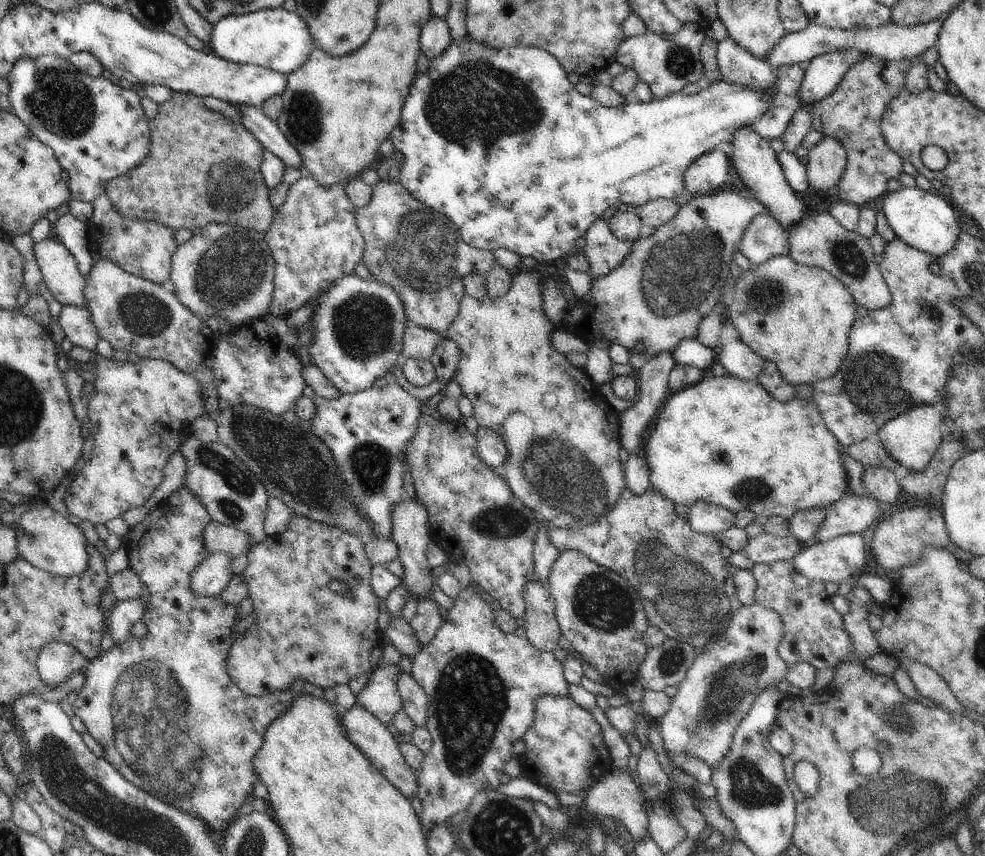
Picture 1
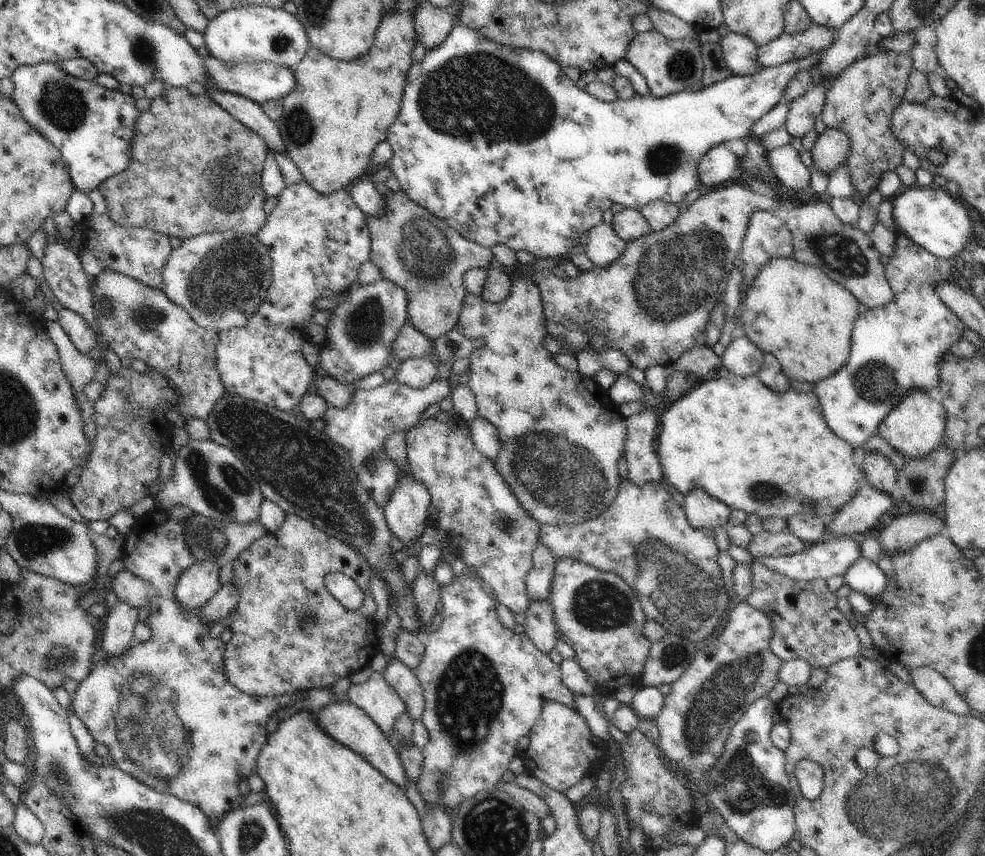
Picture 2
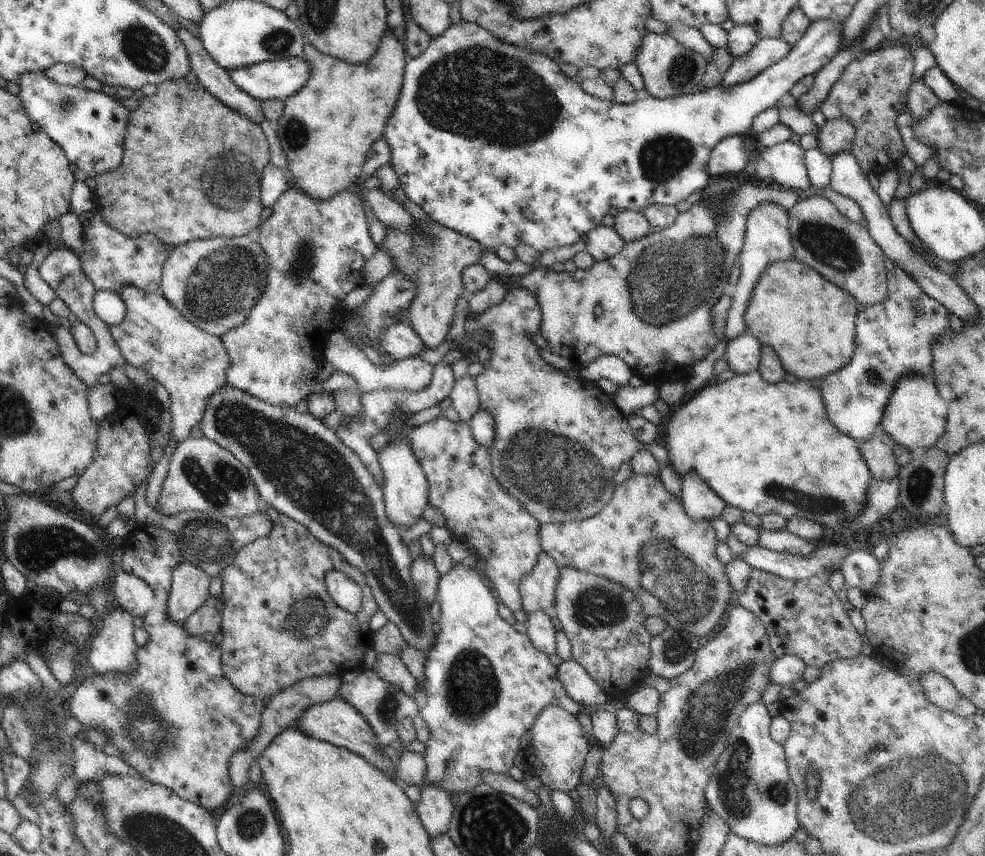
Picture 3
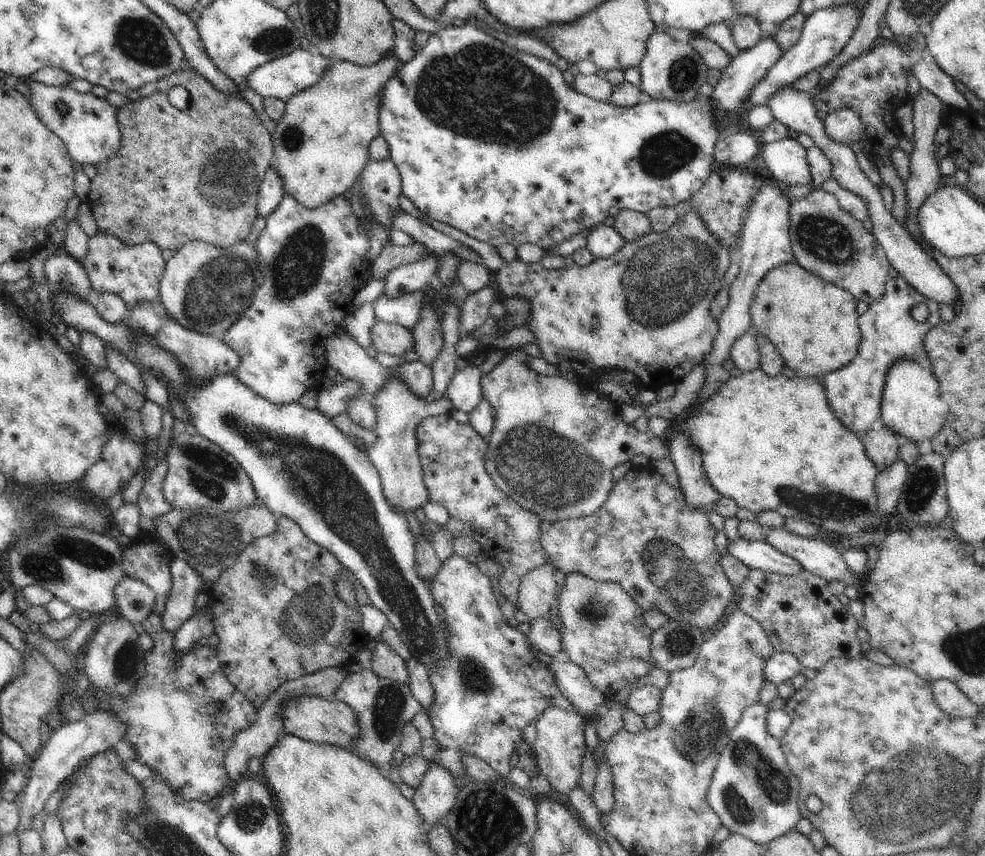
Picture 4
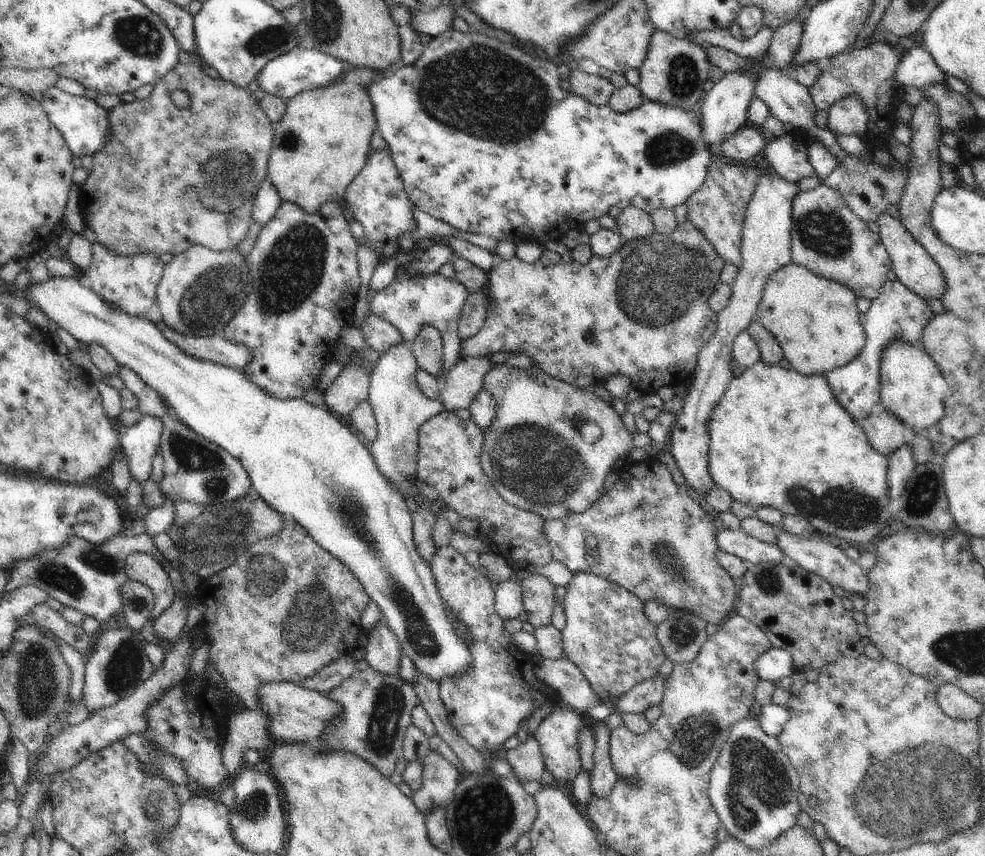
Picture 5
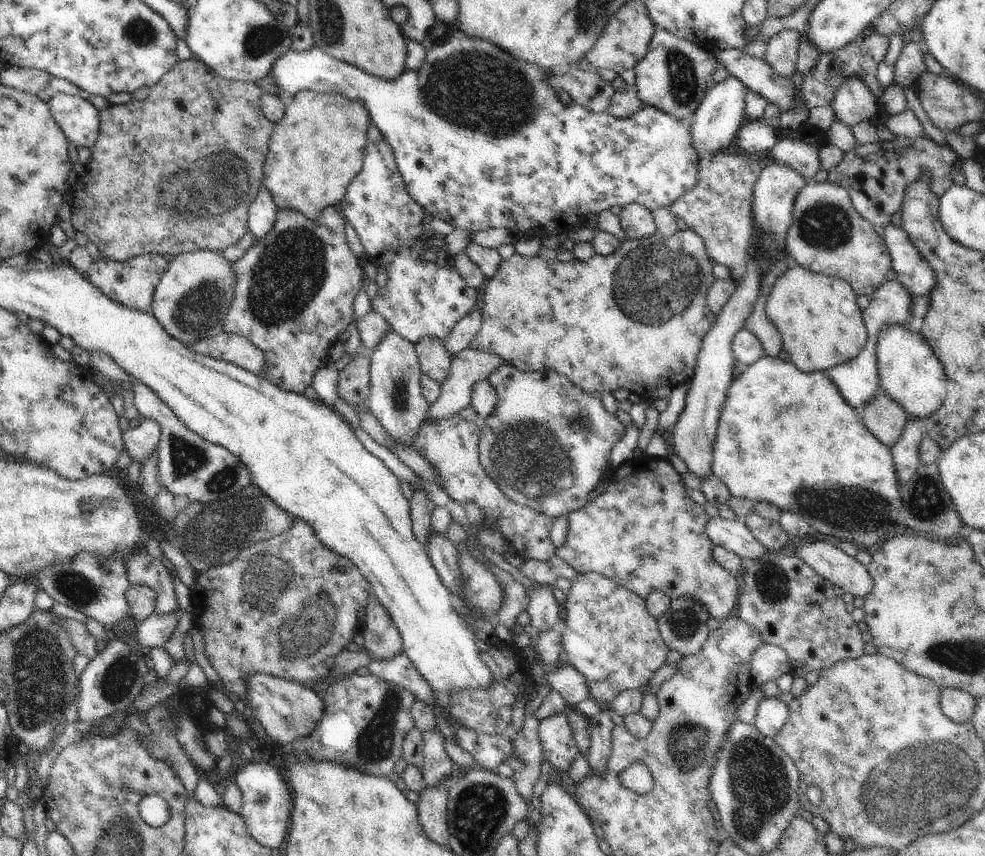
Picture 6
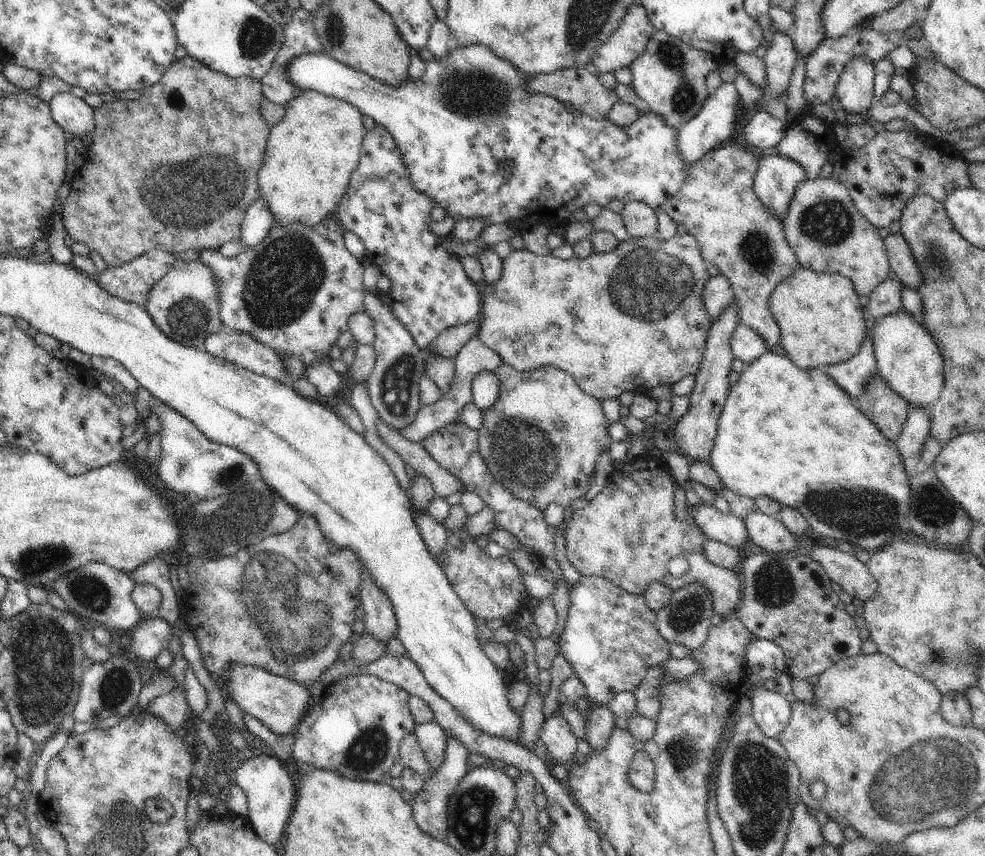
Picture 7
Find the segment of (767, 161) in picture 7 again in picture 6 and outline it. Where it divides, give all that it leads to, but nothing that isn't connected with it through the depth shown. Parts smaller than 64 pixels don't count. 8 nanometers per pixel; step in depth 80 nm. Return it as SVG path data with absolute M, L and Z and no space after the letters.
M772 160L763 167L759 179L753 188L752 216L755 232L760 235L753 240L758 248L753 255L748 255L744 276L736 284L736 290L717 315L716 322L704 337L697 356L697 365L690 380L691 385L685 398L684 410L671 429L674 454L684 461L689 472L697 476L701 483L711 474L713 446L716 443L719 416L724 406L727 390L733 383L734 353L732 343L737 332L745 326L746 319L754 310L756 301L763 288L763 280L777 259L788 256L786 237L792 226L793 204L798 191L807 183L805 178L794 169Z

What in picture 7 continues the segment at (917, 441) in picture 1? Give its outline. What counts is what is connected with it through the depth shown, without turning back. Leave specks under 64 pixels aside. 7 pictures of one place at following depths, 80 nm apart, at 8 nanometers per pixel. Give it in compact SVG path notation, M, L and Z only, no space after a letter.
M900 310L896 314L884 317L871 330L877 372L899 397L906 400L910 408L930 409L938 400L944 386L942 355L921 319L913 321L910 317L910 314Z

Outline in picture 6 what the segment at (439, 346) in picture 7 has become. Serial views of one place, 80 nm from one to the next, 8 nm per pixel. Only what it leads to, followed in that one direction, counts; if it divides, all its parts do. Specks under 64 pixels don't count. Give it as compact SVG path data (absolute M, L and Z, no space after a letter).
M480 301L476 302L473 309L456 323L452 332L443 340L450 356L453 357L458 354L458 352L468 347L470 342L473 342L483 323L482 311L482 303Z

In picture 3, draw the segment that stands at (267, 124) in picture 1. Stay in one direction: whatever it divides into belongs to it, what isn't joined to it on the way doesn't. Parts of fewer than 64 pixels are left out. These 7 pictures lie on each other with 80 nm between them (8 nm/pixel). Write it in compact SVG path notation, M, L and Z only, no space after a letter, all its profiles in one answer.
M185 28L176 32L187 48L191 69L196 74L199 84L241 117L257 125L262 124L265 114L261 102L247 95L231 82L228 72L212 60L200 39L192 36Z

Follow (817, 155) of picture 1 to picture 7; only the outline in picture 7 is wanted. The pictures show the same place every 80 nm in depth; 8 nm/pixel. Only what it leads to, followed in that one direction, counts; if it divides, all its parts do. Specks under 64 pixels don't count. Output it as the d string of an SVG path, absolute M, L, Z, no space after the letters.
M854 56L840 73L835 96L848 114L867 116L876 105L873 97L875 65L867 57Z

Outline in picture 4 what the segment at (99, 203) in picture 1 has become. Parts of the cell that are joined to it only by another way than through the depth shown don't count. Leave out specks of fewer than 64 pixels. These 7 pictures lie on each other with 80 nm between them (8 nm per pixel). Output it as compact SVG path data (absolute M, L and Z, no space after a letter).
M97 230L89 238L88 254L82 263L91 280L95 297L104 292L117 294L126 303L129 313L136 303L156 301L159 298L165 261L157 244L144 242L143 245L128 246L113 234Z

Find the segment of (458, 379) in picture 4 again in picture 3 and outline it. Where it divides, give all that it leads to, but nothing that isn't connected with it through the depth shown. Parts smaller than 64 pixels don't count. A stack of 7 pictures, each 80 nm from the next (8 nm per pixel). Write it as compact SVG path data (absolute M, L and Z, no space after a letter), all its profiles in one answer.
M464 375L455 381L449 400L461 420L468 423L479 408L479 394L475 385L475 378Z

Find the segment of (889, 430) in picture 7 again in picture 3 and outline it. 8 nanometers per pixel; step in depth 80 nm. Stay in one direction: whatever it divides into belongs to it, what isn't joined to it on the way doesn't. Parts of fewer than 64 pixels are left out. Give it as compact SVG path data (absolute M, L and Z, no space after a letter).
M874 433L861 446L861 455L867 462L871 478L877 481L891 481L899 472L900 464L893 451L894 442L884 433Z

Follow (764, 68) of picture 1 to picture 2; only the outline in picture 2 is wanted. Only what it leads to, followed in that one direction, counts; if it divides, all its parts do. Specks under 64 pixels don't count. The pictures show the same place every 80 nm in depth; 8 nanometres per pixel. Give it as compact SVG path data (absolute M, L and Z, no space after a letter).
M730 32L719 44L732 76L751 77L763 69L757 59L757 46L747 36Z

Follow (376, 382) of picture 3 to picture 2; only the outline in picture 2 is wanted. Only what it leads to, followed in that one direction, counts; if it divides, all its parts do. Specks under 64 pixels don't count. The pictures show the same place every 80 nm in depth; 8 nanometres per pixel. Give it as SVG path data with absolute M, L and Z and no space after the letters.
M413 358L401 362L401 368L392 381L408 385L412 389L425 389L437 378L438 366L430 358Z

